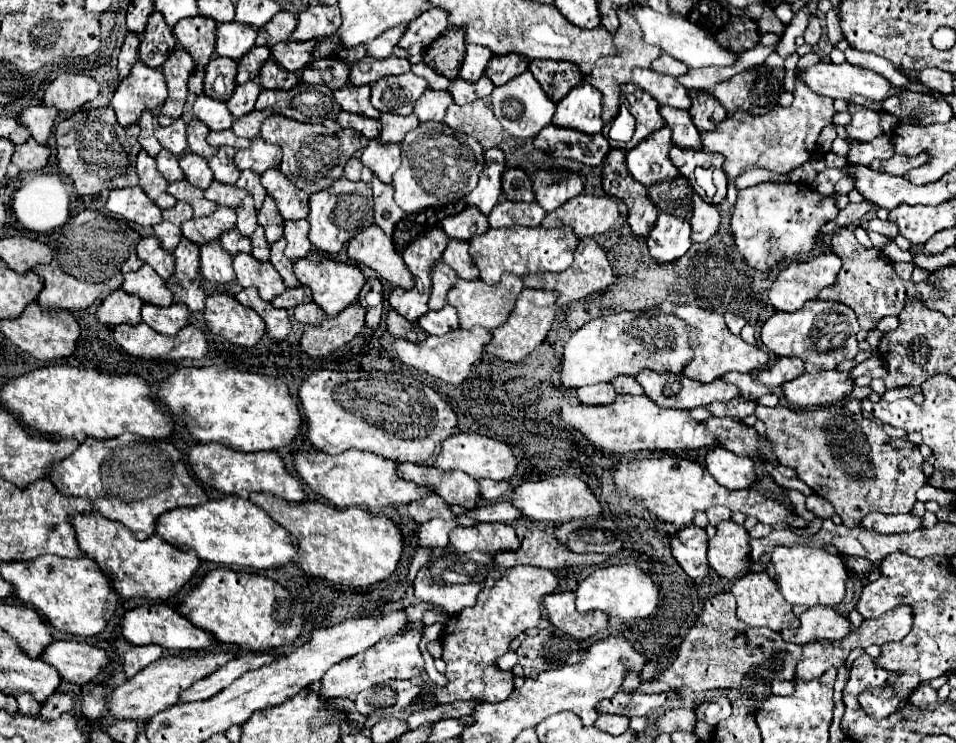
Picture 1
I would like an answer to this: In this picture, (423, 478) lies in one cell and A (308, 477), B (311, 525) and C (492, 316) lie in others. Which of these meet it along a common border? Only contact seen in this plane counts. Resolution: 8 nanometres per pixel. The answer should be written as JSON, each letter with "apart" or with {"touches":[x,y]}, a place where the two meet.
{"A":{"touches":[410,480]},"B":"apart","C":"apart"}

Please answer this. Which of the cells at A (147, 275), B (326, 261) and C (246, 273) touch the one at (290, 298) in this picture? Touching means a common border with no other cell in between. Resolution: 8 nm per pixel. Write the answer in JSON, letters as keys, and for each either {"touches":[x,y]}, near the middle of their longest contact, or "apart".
{"A":"apart","B":{"touches":[309,288]},"C":{"touches":[279,295]}}

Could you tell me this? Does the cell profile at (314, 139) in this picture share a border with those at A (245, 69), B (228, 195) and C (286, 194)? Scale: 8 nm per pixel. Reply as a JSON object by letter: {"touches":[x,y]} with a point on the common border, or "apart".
{"A":"apart","B":"apart","C":{"touches":[292,181]}}

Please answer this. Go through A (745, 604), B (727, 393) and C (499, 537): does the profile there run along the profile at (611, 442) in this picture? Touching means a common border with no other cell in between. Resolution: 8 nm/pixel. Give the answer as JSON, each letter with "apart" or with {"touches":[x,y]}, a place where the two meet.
{"A":"apart","B":{"touches":[663,407]},"C":"apart"}

